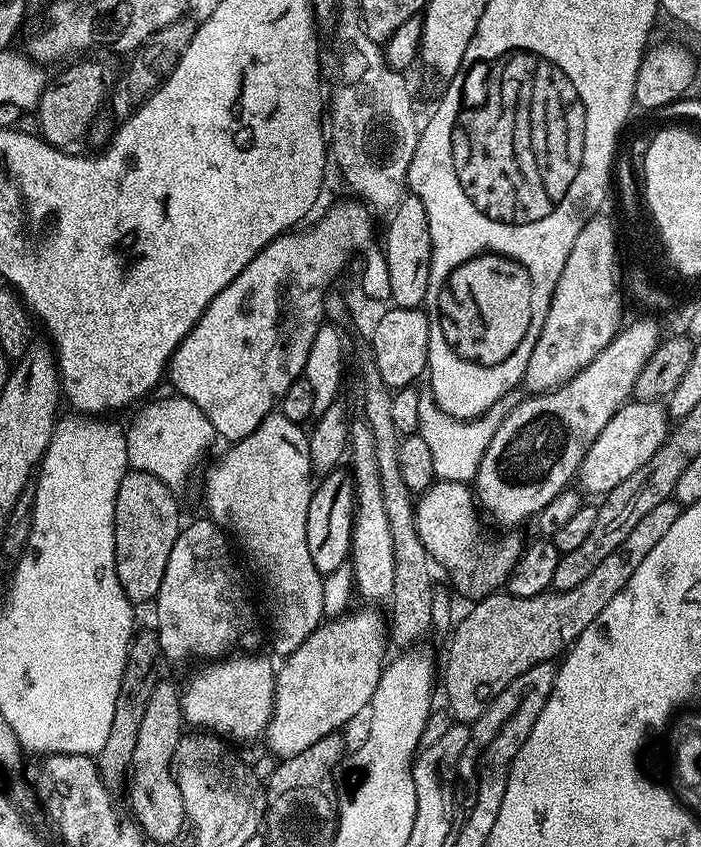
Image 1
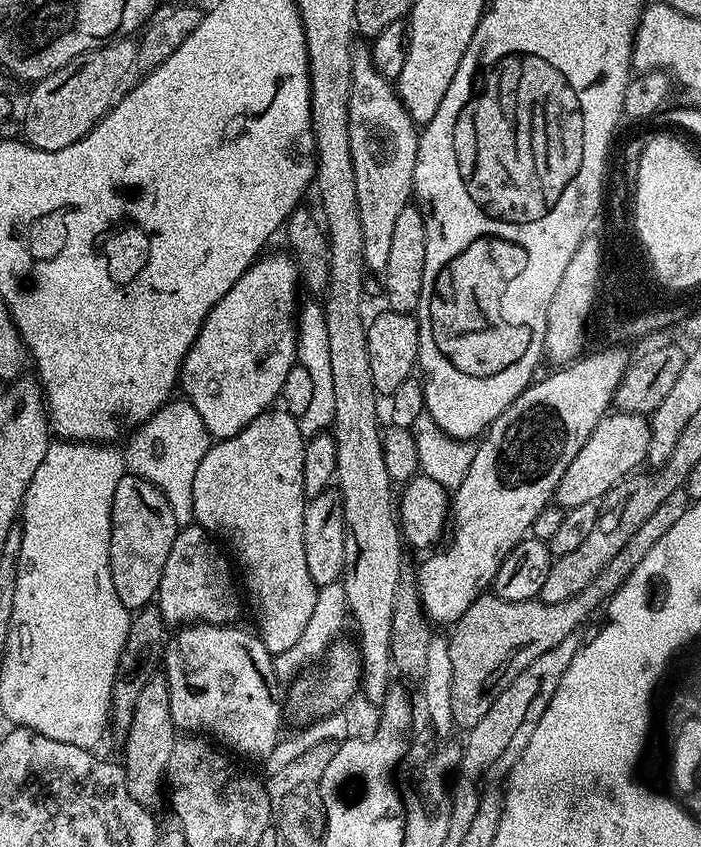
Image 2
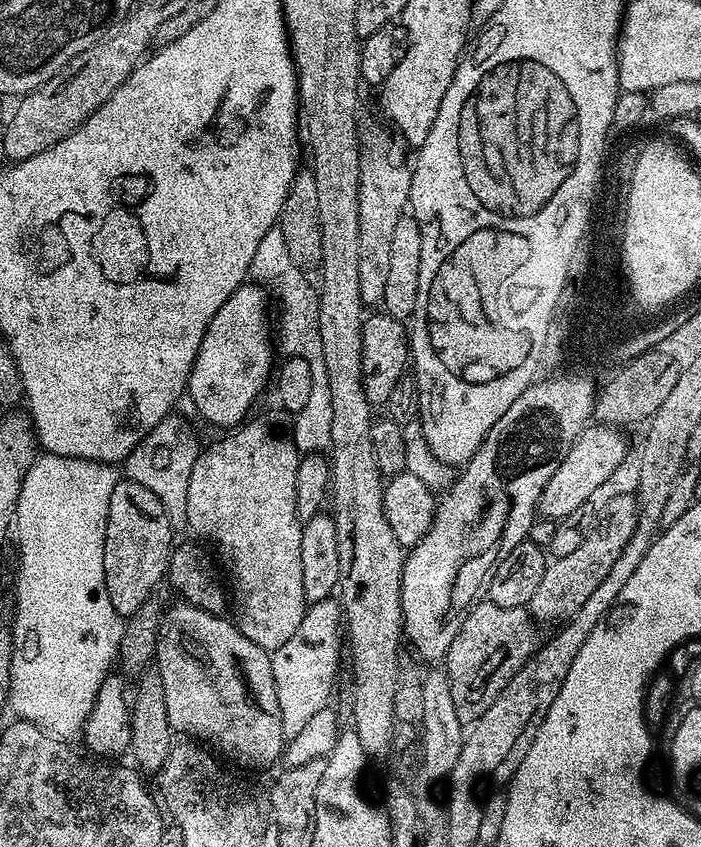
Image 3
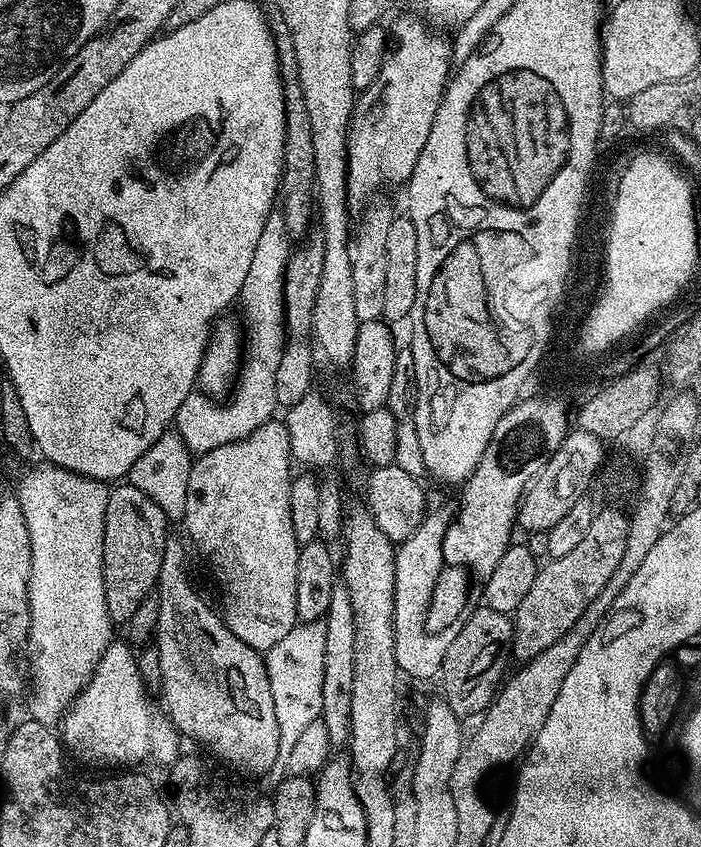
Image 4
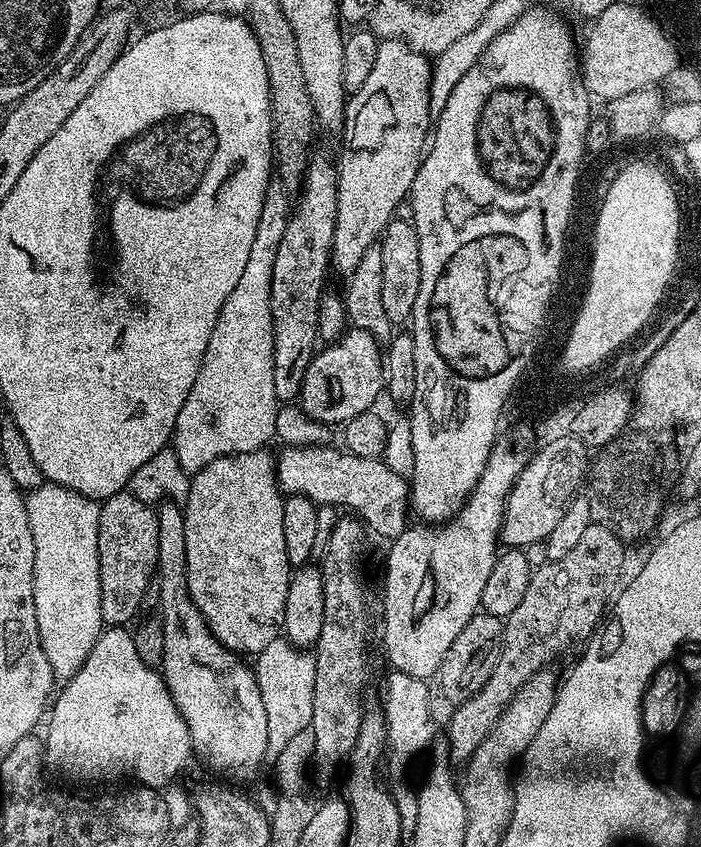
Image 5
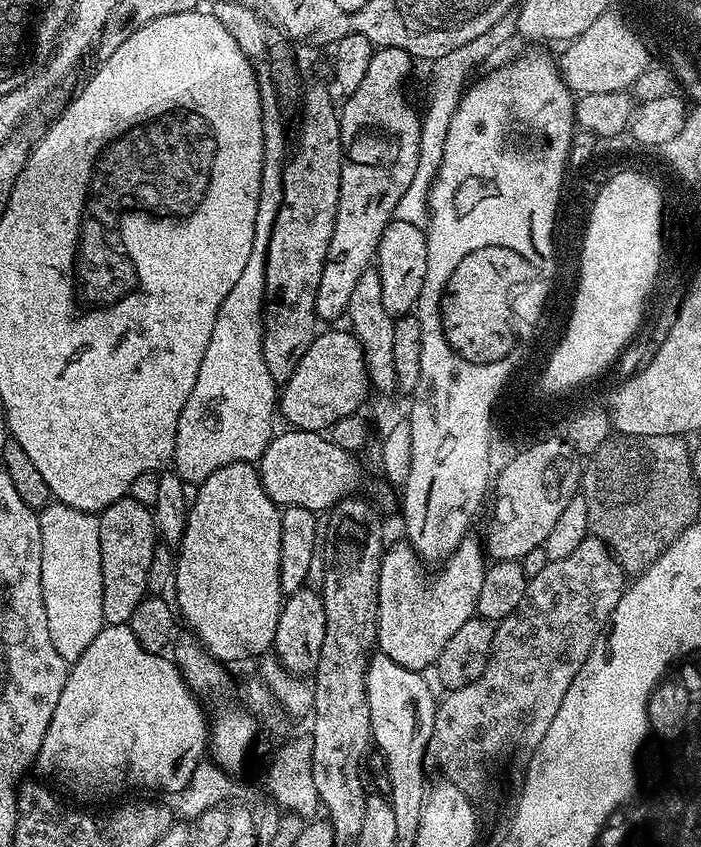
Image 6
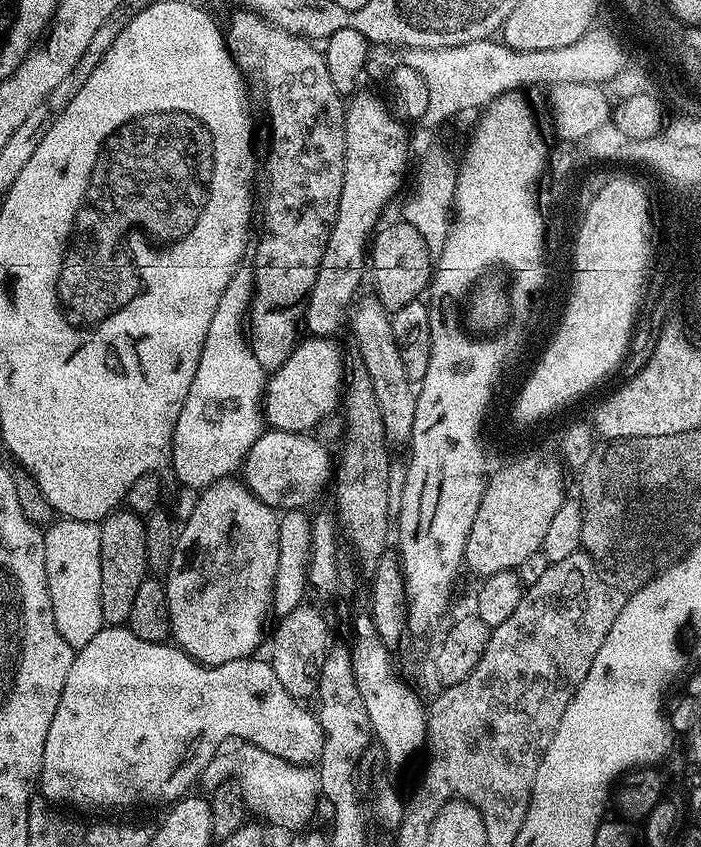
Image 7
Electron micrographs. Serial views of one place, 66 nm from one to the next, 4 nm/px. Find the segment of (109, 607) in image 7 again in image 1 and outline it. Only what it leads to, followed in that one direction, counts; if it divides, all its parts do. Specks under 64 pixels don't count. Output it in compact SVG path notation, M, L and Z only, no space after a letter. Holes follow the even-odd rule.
M130 470L122 478L116 495L116 509L114 510L114 562L118 582L131 600L133 605L140 606L155 601L158 590L162 586L162 574L166 574L166 562L170 558L170 550L174 550L174 542L178 538L182 527L180 508L176 505L173 489L166 487L154 474L146 474Z

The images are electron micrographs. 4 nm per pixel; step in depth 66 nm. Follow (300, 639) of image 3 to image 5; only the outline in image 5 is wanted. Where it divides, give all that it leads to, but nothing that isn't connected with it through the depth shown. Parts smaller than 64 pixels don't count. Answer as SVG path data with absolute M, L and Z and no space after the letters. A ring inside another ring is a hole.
M279 636L270 642L265 650L257 653L255 660L256 680L268 718L266 760L274 764L289 742L300 732L311 727L316 659L289 644L285 637Z

